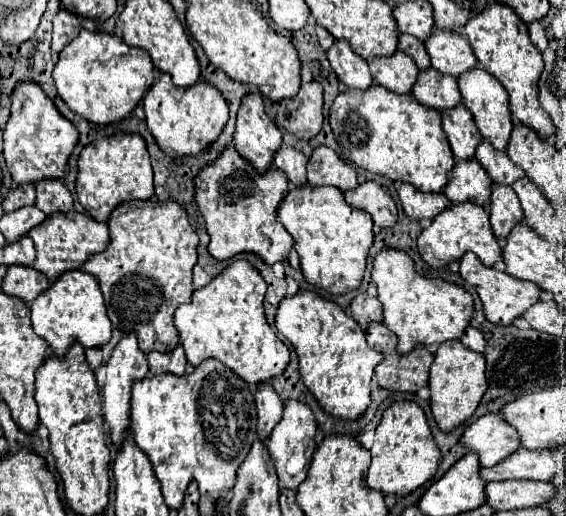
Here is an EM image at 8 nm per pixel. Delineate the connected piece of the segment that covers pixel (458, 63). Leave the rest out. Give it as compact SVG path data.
M436 28L424 44L432 60L432 68L438 70L440 74L458 78L464 72L476 68L476 56L470 44L456 32Z

